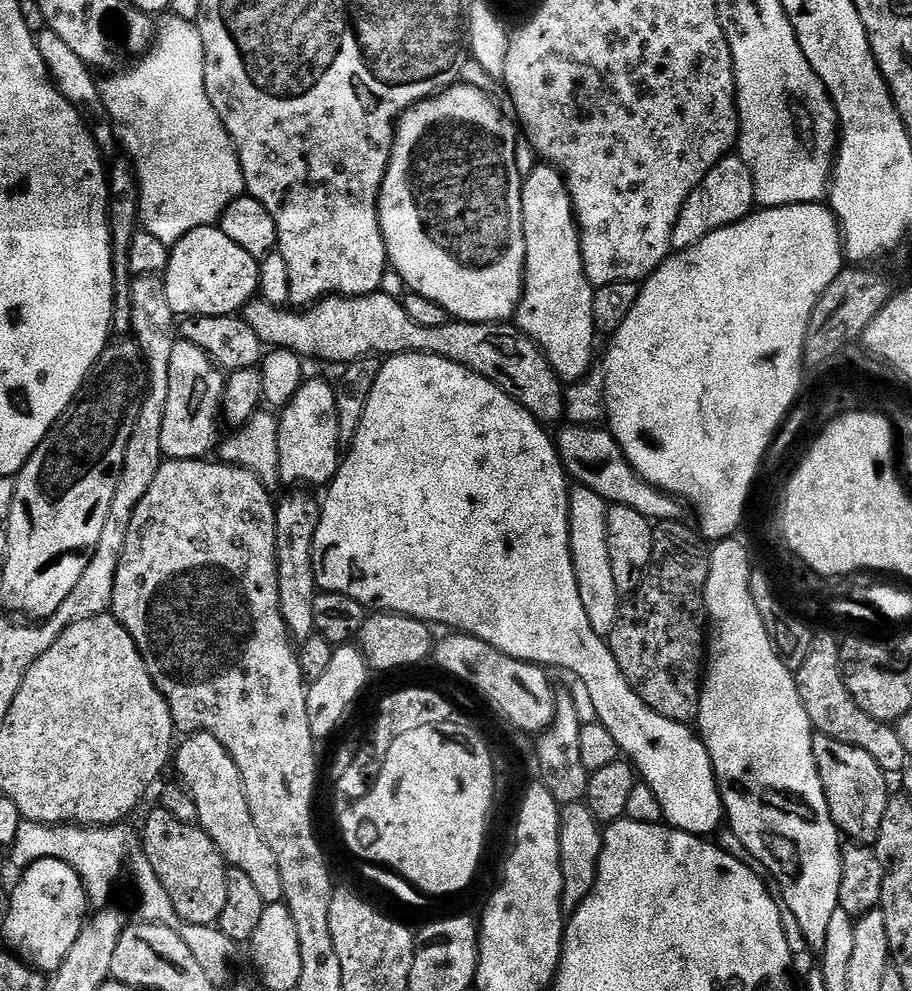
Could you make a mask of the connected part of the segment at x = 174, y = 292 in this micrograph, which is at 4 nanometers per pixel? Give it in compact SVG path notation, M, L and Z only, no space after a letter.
M218 226L192 230L177 244L171 245L168 269L163 275L166 302L177 318L194 316L235 316L243 313L249 304L260 296L260 260L252 257L233 239L228 238Z

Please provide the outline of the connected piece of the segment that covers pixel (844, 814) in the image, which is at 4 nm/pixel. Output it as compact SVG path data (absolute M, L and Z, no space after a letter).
M813 735L812 749L832 821L845 837L858 838L856 836L863 832L871 810L880 816L887 808L890 793L885 769L866 750L829 736Z

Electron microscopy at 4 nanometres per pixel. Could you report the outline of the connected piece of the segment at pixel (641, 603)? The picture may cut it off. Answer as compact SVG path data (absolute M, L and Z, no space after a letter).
M664 522L652 533L652 553L648 569L644 572L644 578L640 581L635 592L631 593L628 605L626 603L619 609L617 624L614 626L612 636L609 636L608 647L612 649L614 658L620 667L620 673L624 676L626 684L635 692L637 699L647 706L651 712L656 712L660 716L670 718L679 724L691 725L700 715L700 690L702 687L702 673L706 668L706 613L704 610L704 587L708 577L708 557L705 545L701 543L695 535L691 536L680 522Z

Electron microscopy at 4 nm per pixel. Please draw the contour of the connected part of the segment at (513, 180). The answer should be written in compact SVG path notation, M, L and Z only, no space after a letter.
M457 82L451 88L444 89L443 92L436 93L428 100L421 100L419 104L412 105L403 116L400 117L396 126L396 141L392 143L392 157L388 163L388 173L384 179L384 185L380 188L380 225L384 234L384 241L388 247L388 258L391 267L396 268L396 272L409 285L407 286L411 291L416 292L422 298L430 298L434 302L438 302L438 306L442 306L448 311L449 317L465 320L471 324L499 324L501 322L508 322L515 317L517 308L520 307L520 298L524 295L524 263L526 262L526 242L524 241L524 215L522 214L522 171L520 172L520 164L516 161L516 136L518 140L518 128L511 119L503 120L500 117L500 108L483 92L480 88L471 88L465 82Z

